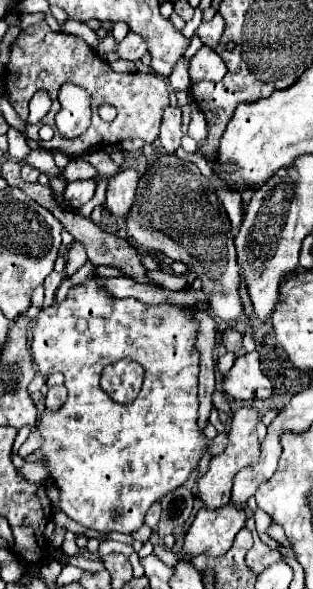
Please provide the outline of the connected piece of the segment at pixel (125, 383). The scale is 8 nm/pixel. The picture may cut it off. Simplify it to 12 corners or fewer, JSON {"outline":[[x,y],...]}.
{"outline":[[122,359],[106,365],[100,387],[116,401],[138,397],[144,369]]}

